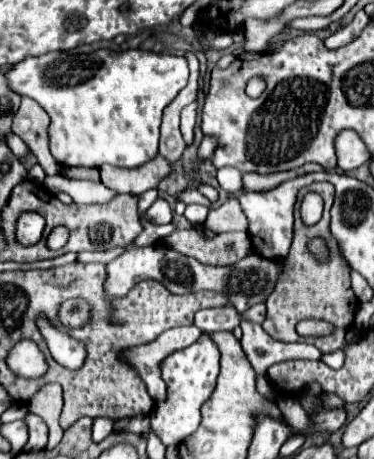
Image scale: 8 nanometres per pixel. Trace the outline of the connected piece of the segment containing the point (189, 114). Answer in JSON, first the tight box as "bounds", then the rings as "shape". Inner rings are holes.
{"bounds":[180,103,198,145],"shape":[[[190,103],[188,107],[182,109],[182,121],[180,121],[180,130],[186,145],[192,145],[194,141],[194,127],[196,127],[196,109],[198,103]]]}

